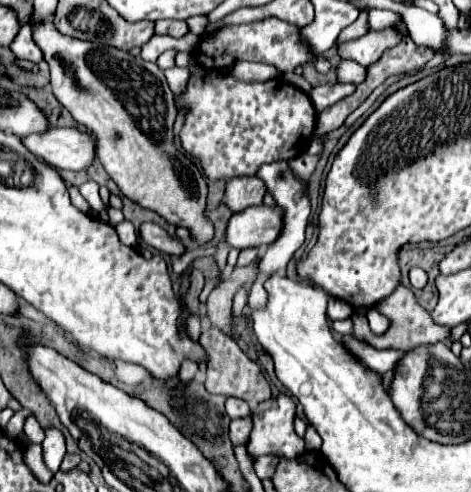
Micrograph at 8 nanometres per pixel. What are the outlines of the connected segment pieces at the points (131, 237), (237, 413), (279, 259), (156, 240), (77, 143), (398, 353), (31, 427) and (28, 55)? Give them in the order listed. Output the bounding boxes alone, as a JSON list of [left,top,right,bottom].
[[116,220,138,248],[226,398,250,418],[248,162,310,308],[140,222,186,258],[22,128,96,170],[342,336,404,374],[24,418,44,444],[10,26,42,64]]

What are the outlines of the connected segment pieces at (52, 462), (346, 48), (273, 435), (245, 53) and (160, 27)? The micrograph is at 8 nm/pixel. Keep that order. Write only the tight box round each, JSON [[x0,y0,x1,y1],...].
[[42,426,66,472],[338,26,402,68],[248,394,304,460],[196,18,332,74],[156,20,188,38]]

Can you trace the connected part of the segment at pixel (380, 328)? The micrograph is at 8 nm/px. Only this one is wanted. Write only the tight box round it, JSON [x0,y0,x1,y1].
[366,308,390,334]

